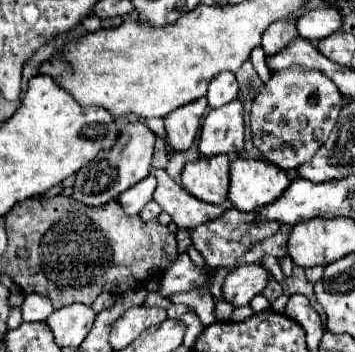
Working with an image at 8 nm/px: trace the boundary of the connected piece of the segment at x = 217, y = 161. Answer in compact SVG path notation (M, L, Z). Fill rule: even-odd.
M218 154L188 162L182 170L182 186L208 204L222 204L228 198L230 156Z

